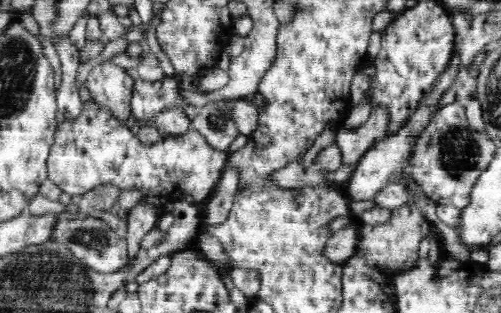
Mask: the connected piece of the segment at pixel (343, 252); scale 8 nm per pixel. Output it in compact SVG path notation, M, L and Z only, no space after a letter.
M353 219L348 226L332 234L331 240L325 249L326 255L332 261L344 262L358 253L357 249L364 225L365 223L362 220Z

